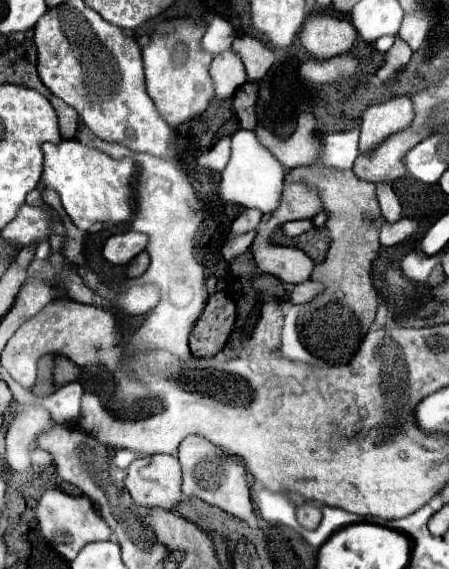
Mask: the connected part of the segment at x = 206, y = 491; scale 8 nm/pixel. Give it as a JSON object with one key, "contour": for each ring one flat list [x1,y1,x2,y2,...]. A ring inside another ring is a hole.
{"contour":[[190,435,178,447,178,459,182,465,182,493,184,497,198,497,210,505,224,509,226,513,250,521,254,517,254,505,250,501,250,489,246,481,246,469,232,455,226,455,210,441]]}

